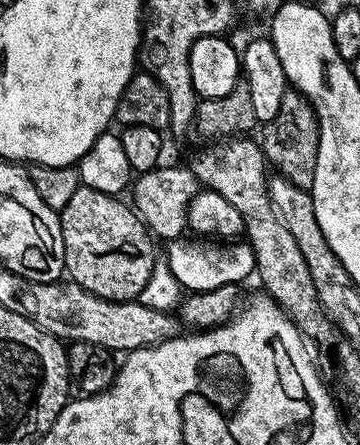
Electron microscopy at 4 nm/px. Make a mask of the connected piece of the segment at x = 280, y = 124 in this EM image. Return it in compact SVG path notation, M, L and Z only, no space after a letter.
M290 89L282 97L282 109L271 121L263 124L264 136L258 142L264 149L264 158L281 176L294 185L310 189L314 185L314 169L318 169L318 141L320 130L314 109L305 95Z

